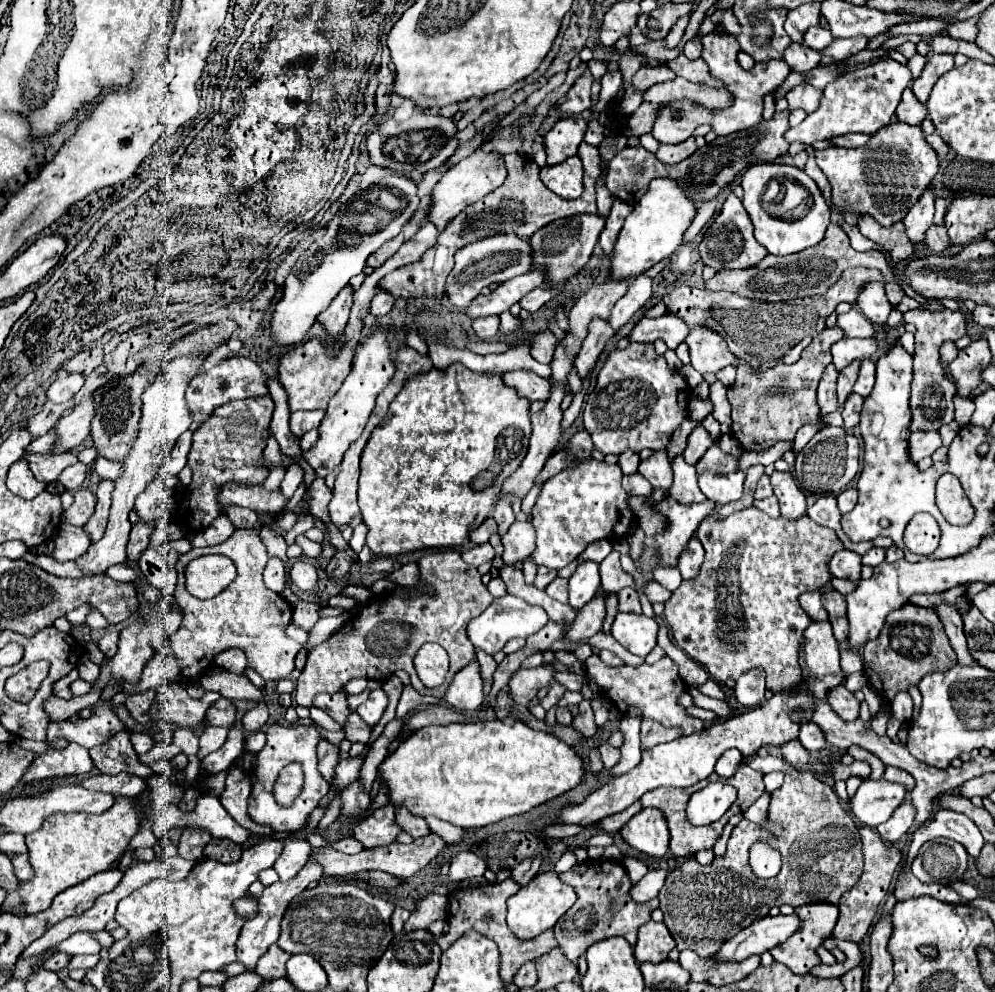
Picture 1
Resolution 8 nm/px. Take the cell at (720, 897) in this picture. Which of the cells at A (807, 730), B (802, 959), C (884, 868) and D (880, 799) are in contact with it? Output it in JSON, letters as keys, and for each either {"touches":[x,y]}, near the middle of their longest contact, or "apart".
{"A":"apart","B":{"touches":[817,903]},"C":{"touches":[862,866]},"D":{"touches":[852,815]}}

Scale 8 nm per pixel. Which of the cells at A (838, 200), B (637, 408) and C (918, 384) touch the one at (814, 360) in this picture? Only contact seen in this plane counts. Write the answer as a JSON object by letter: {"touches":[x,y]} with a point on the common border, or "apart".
{"A":"apart","B":"apart","C":"apart"}

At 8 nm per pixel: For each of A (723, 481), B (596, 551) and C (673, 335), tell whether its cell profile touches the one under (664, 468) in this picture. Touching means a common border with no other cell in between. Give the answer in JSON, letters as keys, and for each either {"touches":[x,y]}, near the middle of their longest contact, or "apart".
{"A":"apart","B":"apart","C":"apart"}

